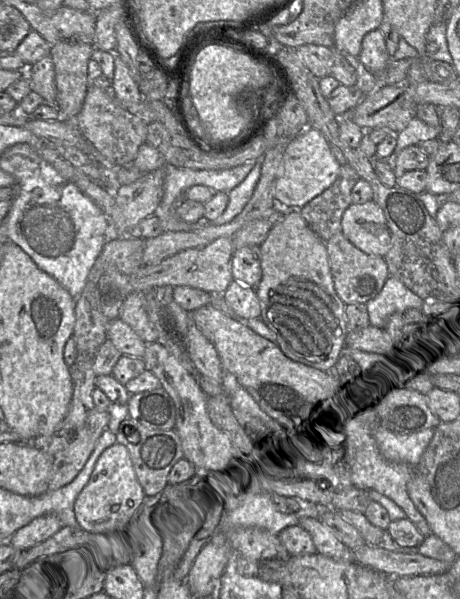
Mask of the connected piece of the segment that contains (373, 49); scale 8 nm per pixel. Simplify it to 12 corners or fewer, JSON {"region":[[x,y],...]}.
{"region":[[379,28],[364,36],[358,59],[374,76],[391,57]]}

